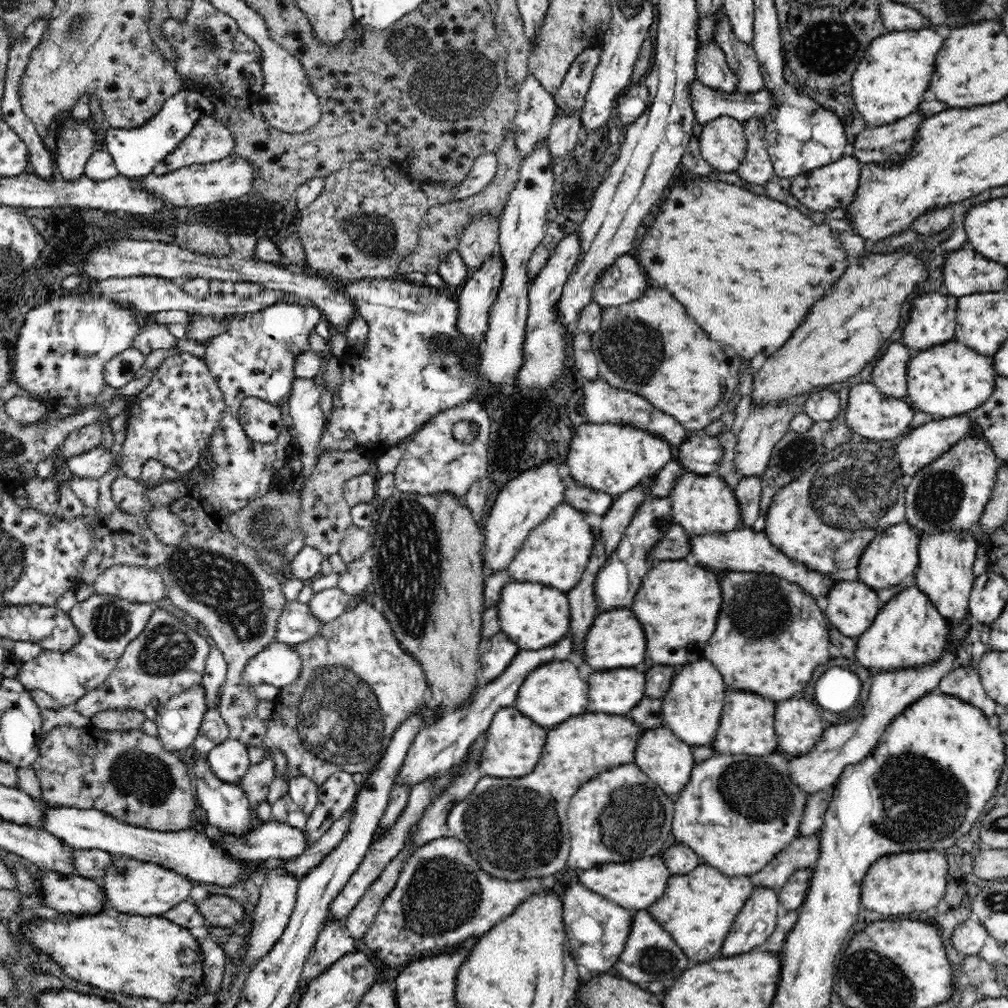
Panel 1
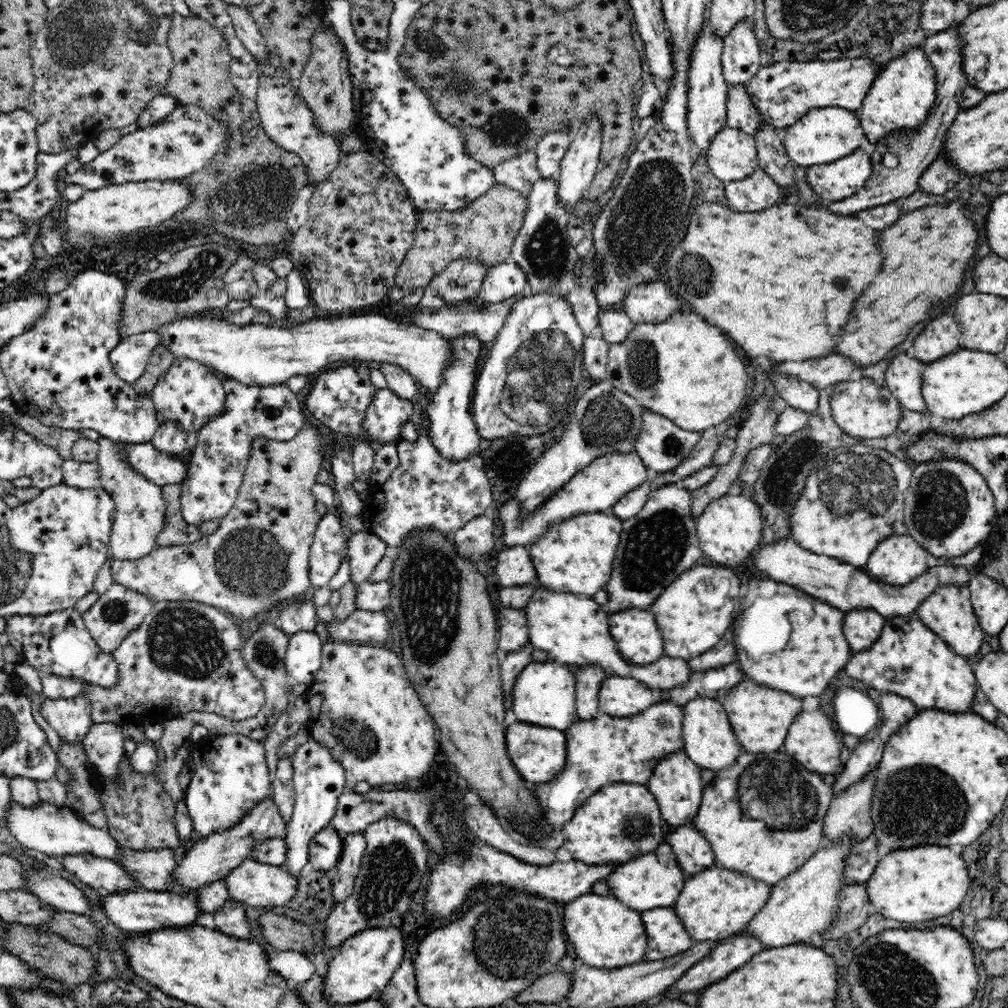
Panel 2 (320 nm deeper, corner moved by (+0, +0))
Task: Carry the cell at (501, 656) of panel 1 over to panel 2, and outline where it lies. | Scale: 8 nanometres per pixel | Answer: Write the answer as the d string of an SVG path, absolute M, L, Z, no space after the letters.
M501 607L497 612L499 653L505 654L522 648L529 640L525 609Z

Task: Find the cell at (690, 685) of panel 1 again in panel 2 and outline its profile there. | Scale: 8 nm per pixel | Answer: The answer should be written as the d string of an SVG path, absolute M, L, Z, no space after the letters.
M696 696L681 708L681 740L684 743L684 752L702 770L716 771L730 766L736 758L744 753L740 744L736 744L736 734L730 726L727 712L721 702L715 697Z

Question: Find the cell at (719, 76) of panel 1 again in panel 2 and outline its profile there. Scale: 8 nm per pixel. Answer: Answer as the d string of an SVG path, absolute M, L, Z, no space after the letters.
M744 85L729 86L726 96L727 125L754 136L762 122L761 114L747 95Z

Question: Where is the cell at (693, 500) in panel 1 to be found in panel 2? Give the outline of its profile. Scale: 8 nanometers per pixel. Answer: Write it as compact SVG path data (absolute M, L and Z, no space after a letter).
M731 492L712 500L696 520L696 536L700 548L720 566L742 566L748 560L748 554L760 544L763 524L759 505L748 494Z

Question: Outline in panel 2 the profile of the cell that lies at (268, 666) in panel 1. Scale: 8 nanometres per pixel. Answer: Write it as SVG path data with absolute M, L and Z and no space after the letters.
M300 631L289 636L285 652L286 671L294 683L309 684L315 677L315 672L321 668L322 637L317 631Z

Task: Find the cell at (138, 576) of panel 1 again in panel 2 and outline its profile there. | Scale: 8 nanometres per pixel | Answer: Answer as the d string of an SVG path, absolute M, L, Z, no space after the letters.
M308 422L306 426L303 426L302 432L297 432L296 436L288 441L276 441L264 436L256 436L253 440L249 462L245 465L243 482L239 488L236 502L233 504L230 512L219 520L220 526L218 526L218 529L212 534L198 539L195 543L174 545L171 547L157 546L152 552L149 552L146 556L137 557L136 560L114 559L111 562L113 582L122 584L126 588L136 590L140 594L146 595L154 603L162 601L194 601L222 609L230 616L242 617L246 620L260 616L264 610L268 612L270 608L274 608L276 604L280 604L280 602L284 602L284 600L290 600L290 598L296 598L296 596L299 599L303 598L308 594L311 586L308 576L309 550L318 524L323 518L318 514L318 510L316 510L317 500L311 488L317 481L317 476L314 476L314 474L318 474L323 468L326 468L324 465L324 446L328 446L328 444L332 444L332 438L328 438L328 434L324 434L318 426L314 428L314 424L310 424L310 422Z

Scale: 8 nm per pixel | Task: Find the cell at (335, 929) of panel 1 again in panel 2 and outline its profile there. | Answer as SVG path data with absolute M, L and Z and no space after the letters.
M353 832L343 840L341 860L332 873L332 895L335 905L346 902L354 892L355 880L361 870L361 858L364 857L365 836L362 832Z

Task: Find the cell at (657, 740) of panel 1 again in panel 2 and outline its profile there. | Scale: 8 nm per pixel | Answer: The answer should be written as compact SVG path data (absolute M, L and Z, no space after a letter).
M674 752L670 756L660 758L660 764L656 764L653 774L647 782L647 789L656 797L663 819L674 826L689 825L700 808L703 780L702 769L684 752Z

